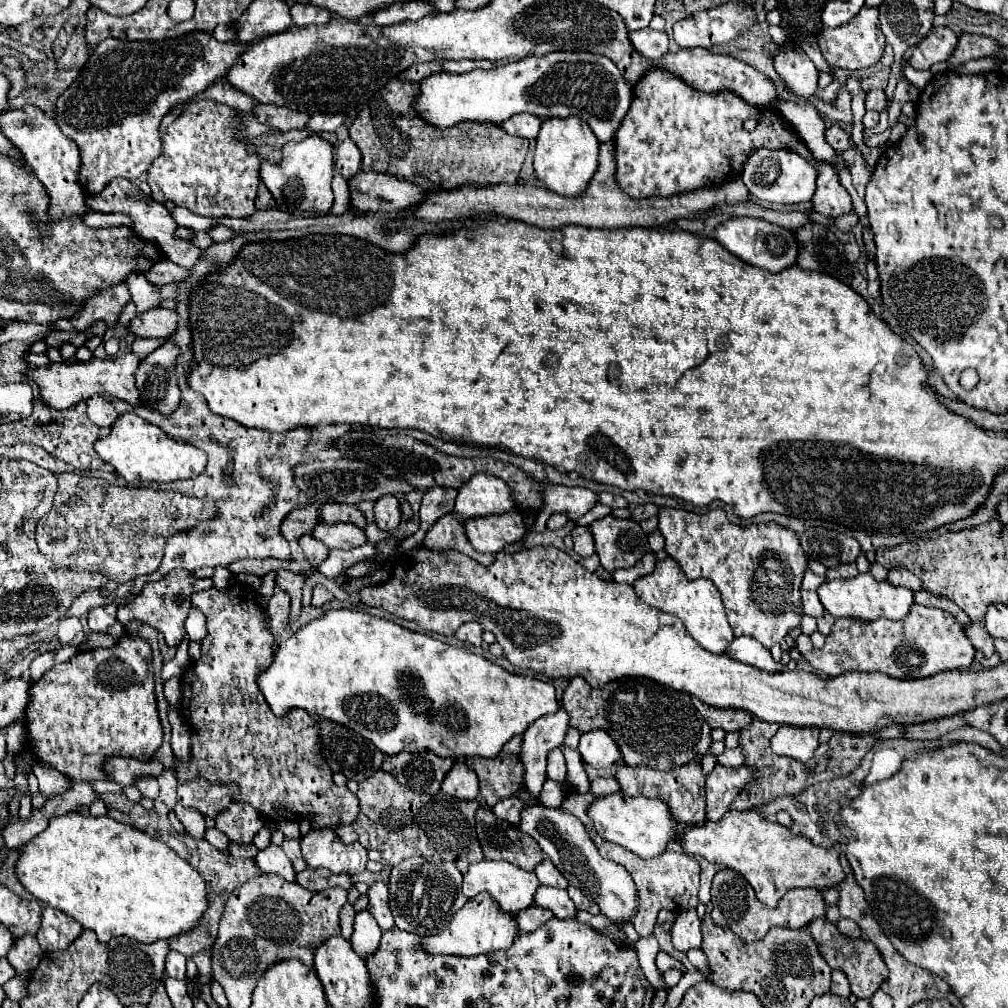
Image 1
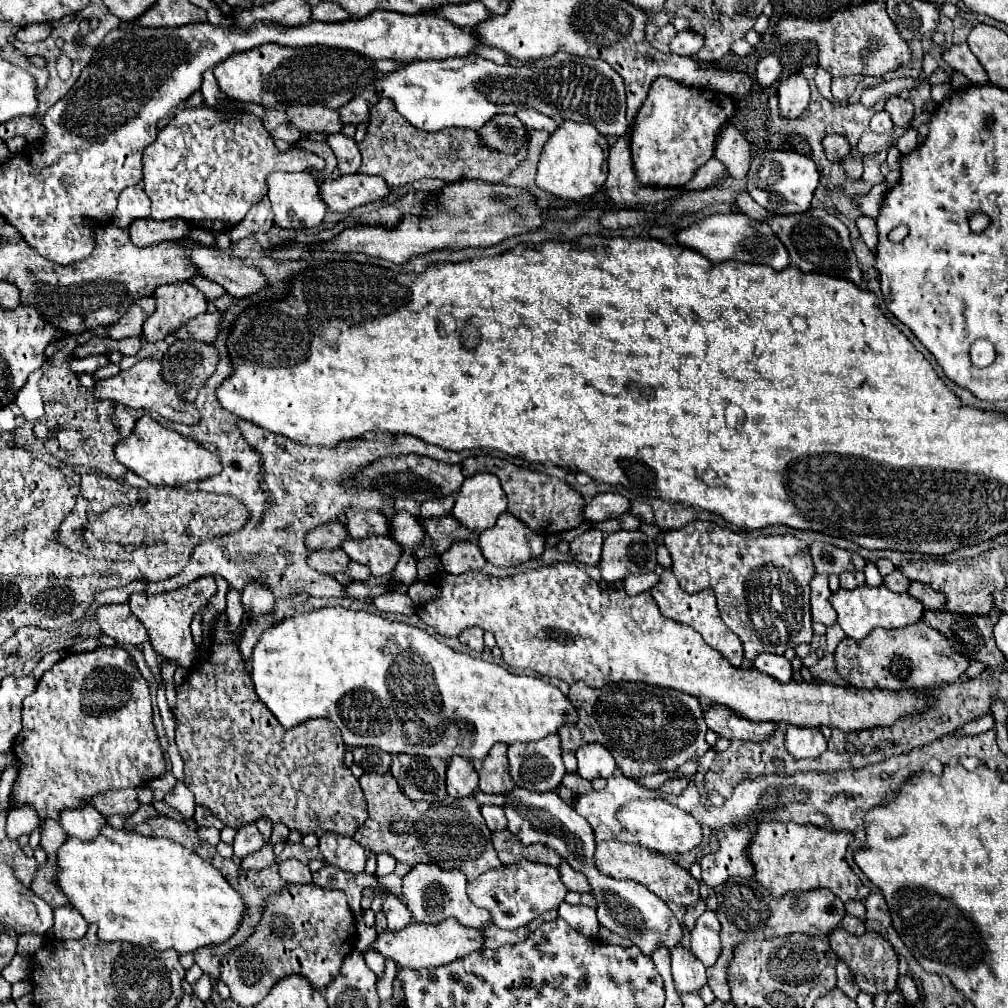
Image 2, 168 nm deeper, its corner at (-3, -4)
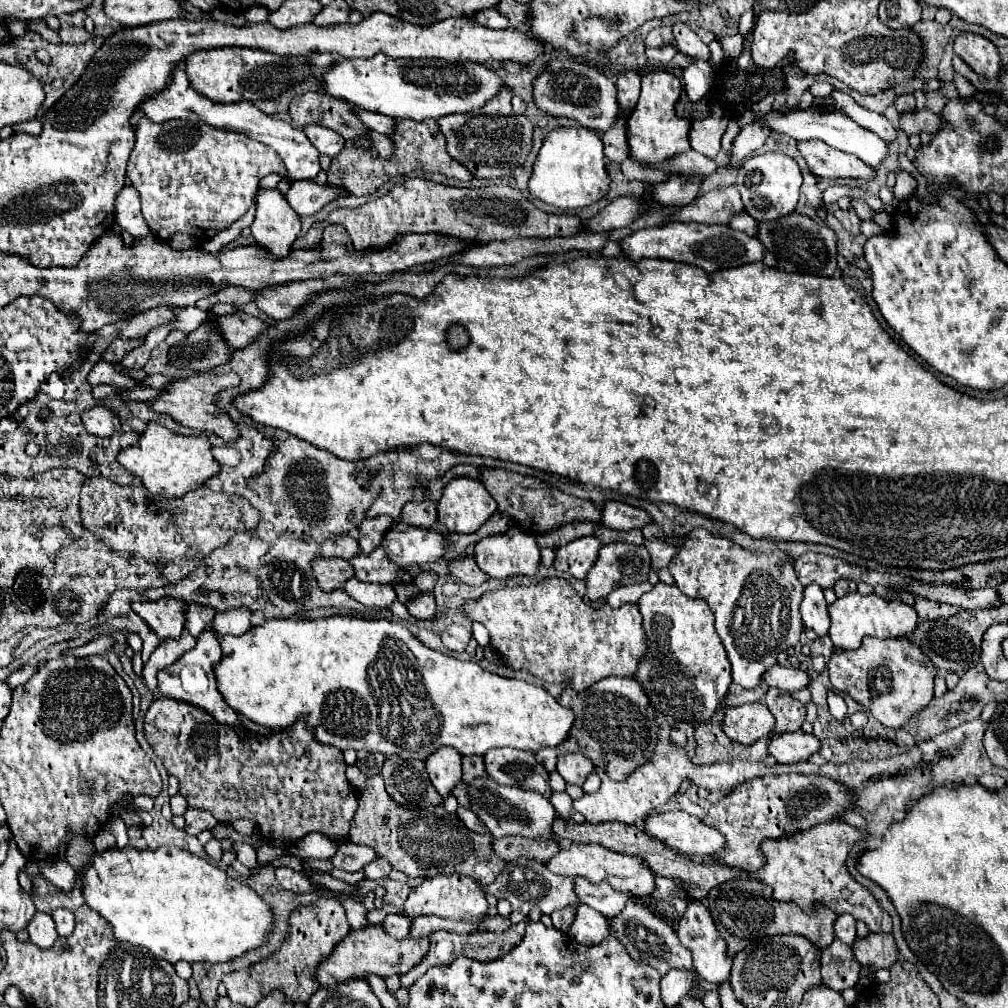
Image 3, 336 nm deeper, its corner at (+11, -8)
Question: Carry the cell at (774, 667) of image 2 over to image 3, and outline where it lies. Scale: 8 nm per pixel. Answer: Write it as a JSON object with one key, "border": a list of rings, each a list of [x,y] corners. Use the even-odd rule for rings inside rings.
{"border":[[[776,663],[774,667],[770,667],[770,671],[762,675],[762,683],[766,683],[768,687],[784,689],[784,691],[798,691],[808,685],[808,675],[802,669],[784,667]]]}

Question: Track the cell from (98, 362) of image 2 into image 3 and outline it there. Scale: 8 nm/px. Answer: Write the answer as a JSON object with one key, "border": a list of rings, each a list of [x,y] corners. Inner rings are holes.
{"border":[[[98,361],[90,375],[88,375],[88,383],[90,385],[100,385],[100,383],[110,383],[110,385],[118,385],[118,387],[126,387],[130,389],[130,377],[124,377],[120,373],[114,371],[114,367],[106,361]]]}

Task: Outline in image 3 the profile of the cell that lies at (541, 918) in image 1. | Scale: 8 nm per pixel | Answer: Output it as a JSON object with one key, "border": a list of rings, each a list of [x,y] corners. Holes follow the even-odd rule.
{"border":[[[520,921],[518,925],[512,925],[510,929],[506,931],[500,931],[500,933],[490,933],[490,931],[470,931],[466,935],[458,935],[458,933],[452,933],[452,931],[436,931],[430,935],[430,951],[426,955],[426,959],[414,967],[414,971],[406,973],[400,977],[400,983],[402,987],[410,987],[418,977],[422,977],[430,967],[434,965],[448,965],[454,961],[454,957],[458,955],[466,955],[466,957],[474,957],[478,961],[492,961],[492,959],[498,959],[502,955],[506,955],[512,947],[516,947],[524,935],[524,927],[526,923]]]}

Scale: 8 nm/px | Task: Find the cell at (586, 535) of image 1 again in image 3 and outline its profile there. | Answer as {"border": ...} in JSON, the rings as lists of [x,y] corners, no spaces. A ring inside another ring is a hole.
{"border":[[[594,535],[574,539],[556,549],[554,567],[558,571],[566,571],[566,573],[574,575],[576,579],[584,579],[588,569],[594,565],[594,559],[598,557],[600,547],[602,547],[602,543]]]}

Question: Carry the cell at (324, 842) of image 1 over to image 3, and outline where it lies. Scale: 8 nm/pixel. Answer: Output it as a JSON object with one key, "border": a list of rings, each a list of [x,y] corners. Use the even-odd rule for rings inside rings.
{"border":[[[342,841],[342,843],[338,843],[338,851],[334,853],[334,857],[330,861],[336,869],[360,871],[372,859],[376,859],[374,849],[370,849],[366,845],[354,845],[350,841]]]}

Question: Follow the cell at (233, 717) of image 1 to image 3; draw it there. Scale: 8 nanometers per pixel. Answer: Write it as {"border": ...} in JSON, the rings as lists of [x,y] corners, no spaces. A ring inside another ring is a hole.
{"border":[[[158,697],[146,713],[146,741],[160,757],[168,773],[180,783],[180,795],[192,809],[204,809],[220,823],[236,819],[250,819],[258,825],[266,841],[282,841],[292,845],[310,833],[322,833],[330,839],[348,837],[350,821],[356,813],[358,801],[354,787],[346,781],[342,751],[324,745],[316,739],[314,727],[304,721],[290,725],[286,731],[272,731],[272,737],[250,737],[240,727],[216,723],[210,713],[190,703]]]}

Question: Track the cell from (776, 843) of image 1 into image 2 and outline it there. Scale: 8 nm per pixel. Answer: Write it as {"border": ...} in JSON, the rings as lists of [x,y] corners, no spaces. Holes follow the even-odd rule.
{"border":[[[764,821],[758,825],[756,839],[748,853],[754,861],[754,879],[772,891],[774,897],[782,897],[788,891],[812,891],[826,887],[838,895],[844,903],[854,899],[866,899],[868,887],[860,883],[858,875],[848,867],[844,855],[846,847],[854,841],[848,831],[830,831],[816,825],[798,825],[794,821]]]}

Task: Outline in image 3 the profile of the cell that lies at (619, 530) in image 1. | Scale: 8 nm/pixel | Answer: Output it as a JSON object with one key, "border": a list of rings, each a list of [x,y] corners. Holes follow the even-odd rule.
{"border":[[[608,543],[602,545],[596,563],[586,577],[586,595],[596,601],[614,587],[642,583],[648,579],[650,555],[644,545]]]}

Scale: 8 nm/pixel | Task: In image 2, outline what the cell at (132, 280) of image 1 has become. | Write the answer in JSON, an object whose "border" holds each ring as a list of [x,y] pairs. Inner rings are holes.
{"border":[[[192,283],[162,285],[154,291],[158,301],[156,311],[144,323],[144,339],[150,343],[166,339],[176,327],[182,327],[188,319],[206,313],[208,301]]]}

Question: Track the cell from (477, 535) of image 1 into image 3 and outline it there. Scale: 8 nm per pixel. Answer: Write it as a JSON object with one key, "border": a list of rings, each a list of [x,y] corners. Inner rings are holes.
{"border":[[[518,529],[500,535],[488,535],[474,547],[478,567],[492,579],[508,575],[532,575],[540,565],[540,547],[536,539]]]}

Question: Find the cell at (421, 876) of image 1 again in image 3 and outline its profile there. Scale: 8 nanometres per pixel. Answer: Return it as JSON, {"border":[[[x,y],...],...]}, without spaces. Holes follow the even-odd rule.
{"border":[[[436,875],[424,879],[420,885],[412,887],[406,905],[404,915],[418,917],[418,915],[436,915],[442,919],[456,919],[456,921],[482,921],[488,913],[488,903],[484,895],[478,895],[480,883],[474,883],[474,879],[466,879],[462,875]]]}

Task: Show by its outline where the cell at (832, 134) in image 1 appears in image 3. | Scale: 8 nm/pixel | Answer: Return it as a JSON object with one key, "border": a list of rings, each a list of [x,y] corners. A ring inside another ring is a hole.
{"border":[[[800,141],[800,153],[804,155],[810,171],[818,177],[874,177],[874,169],[862,163],[858,157],[840,153],[820,141]]]}

